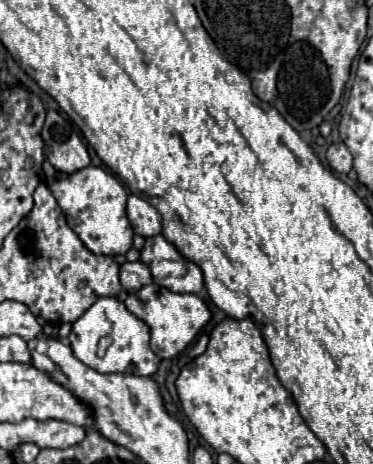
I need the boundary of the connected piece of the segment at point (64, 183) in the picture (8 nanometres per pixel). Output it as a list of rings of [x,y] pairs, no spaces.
[[[45,163],[45,175],[47,175],[47,187],[55,195],[59,207],[63,209],[69,227],[77,233],[77,237],[93,255],[115,257],[125,255],[133,247],[133,229],[125,215],[127,191],[115,175],[103,171],[101,167],[89,165],[71,175],[53,177],[55,173],[49,163]]]

